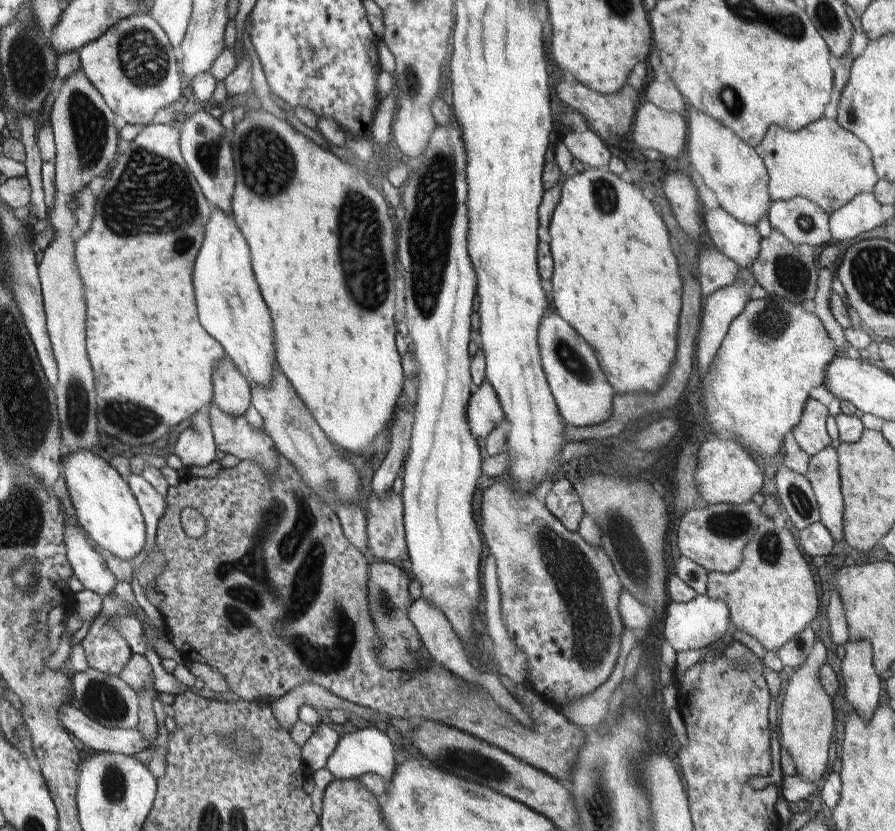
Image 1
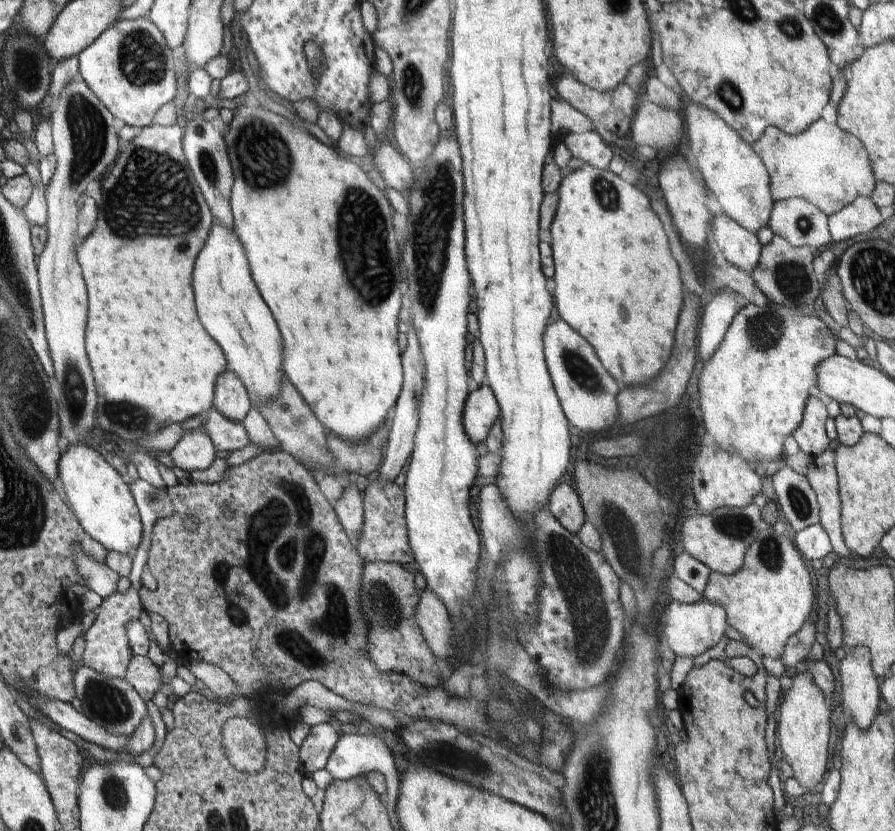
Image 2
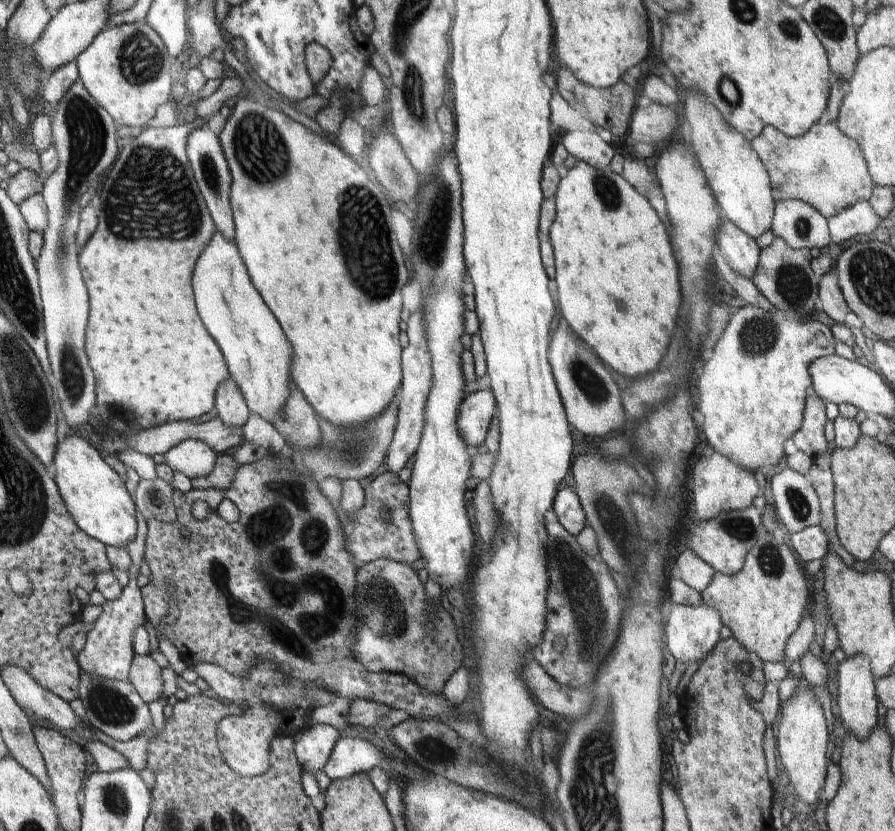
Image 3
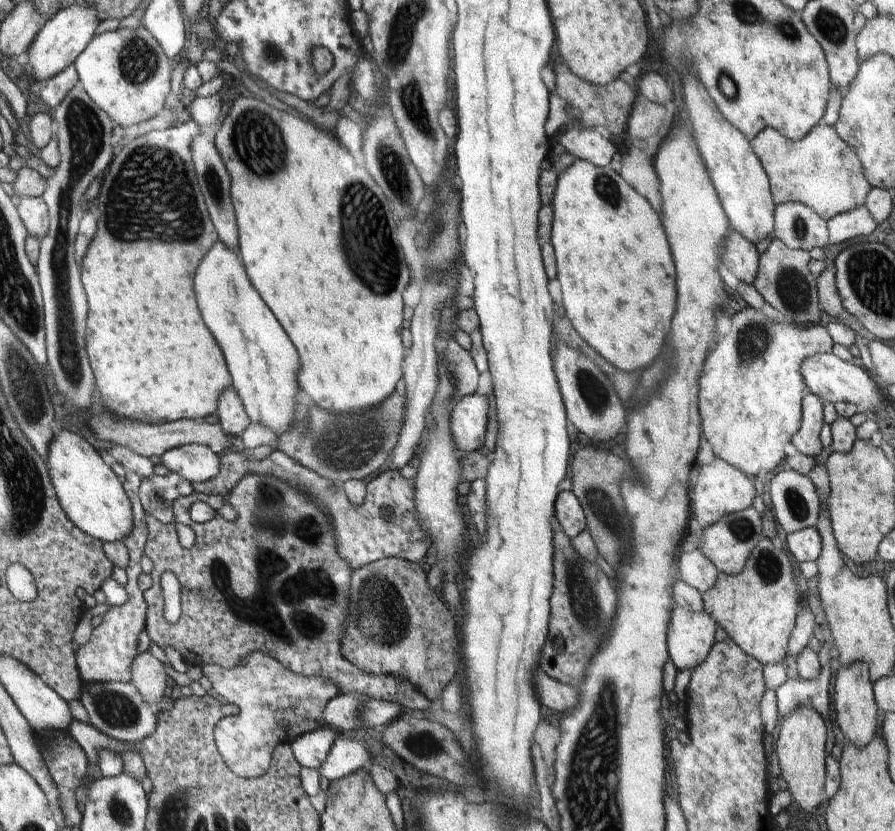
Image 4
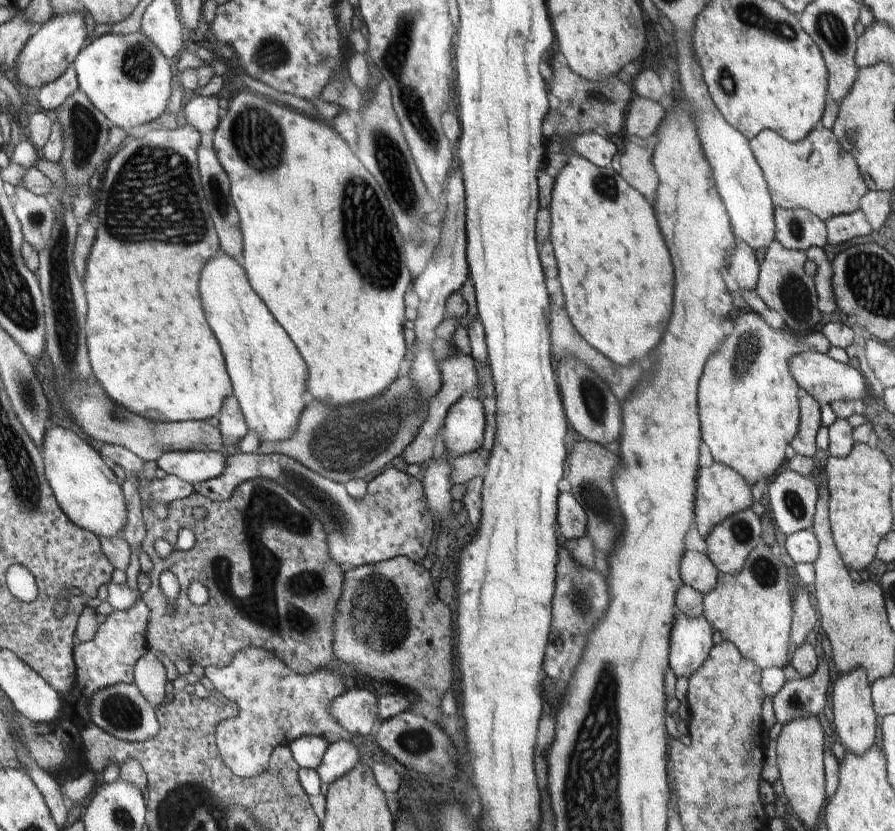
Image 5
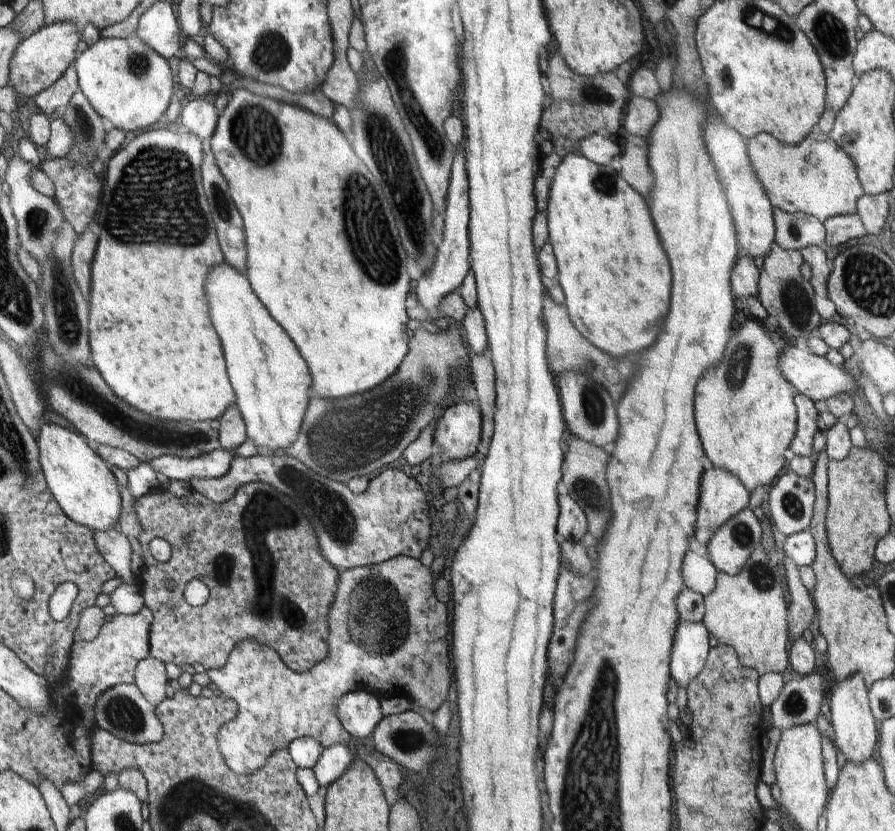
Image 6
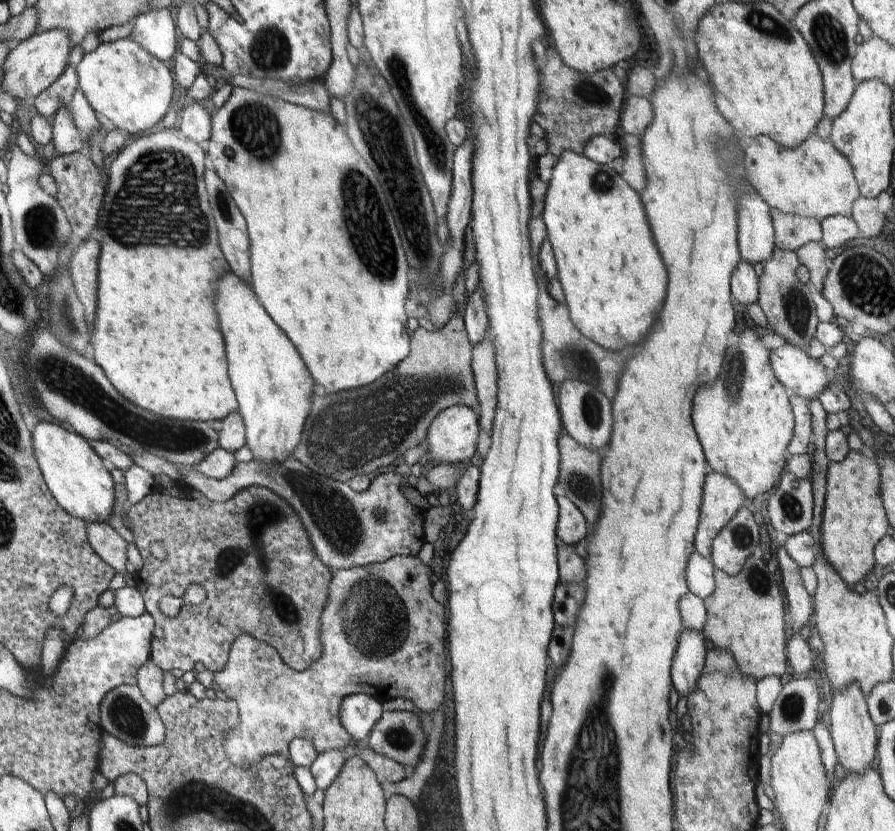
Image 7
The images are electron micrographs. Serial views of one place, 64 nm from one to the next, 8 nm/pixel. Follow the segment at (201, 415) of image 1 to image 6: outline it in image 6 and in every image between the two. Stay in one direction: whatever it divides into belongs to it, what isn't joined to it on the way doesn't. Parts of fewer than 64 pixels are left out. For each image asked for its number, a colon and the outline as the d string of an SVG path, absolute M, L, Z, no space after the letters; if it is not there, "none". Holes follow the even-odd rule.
2: M199 424L199 428L185 432L181 436L181 440L169 452L169 460L173 462L175 470L183 470L187 474L205 472L217 456L219 454L215 452L215 448L213 448L211 440L207 438L207 434L203 432L201 424Z
3: M187 440L163 454L163 464L167 464L173 474L183 474L189 480L207 478L217 466L217 454L209 444Z
4: M181 446L165 452L159 458L159 466L165 466L169 474L179 474L187 482L207 482L221 470L221 456L217 456L209 446Z
5: M227 450L225 452L167 452L161 454L155 464L167 476L181 478L189 484L201 484L205 480L213 480L223 474L227 466Z
6: M213 450L209 454L193 456L193 458L179 458L179 456L159 456L155 460L149 460L149 466L167 480L177 482L189 482L189 480L215 480L227 474L231 466L233 452L225 450Z

